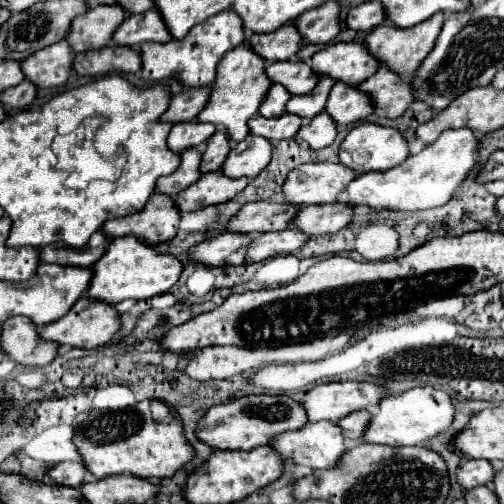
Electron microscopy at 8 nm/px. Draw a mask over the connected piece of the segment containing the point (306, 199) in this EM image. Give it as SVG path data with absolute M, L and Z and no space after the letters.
M306 163L302 167L296 167L286 177L286 183L282 187L282 193L286 197L286 203L292 205L322 205L322 203L336 203L340 197L340 191L346 189L346 185L356 177L352 169L346 169L342 163Z

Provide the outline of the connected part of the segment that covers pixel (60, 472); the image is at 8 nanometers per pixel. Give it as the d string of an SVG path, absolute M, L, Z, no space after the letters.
M64 461L58 463L56 467L52 467L50 477L56 479L60 485L68 485L68 487L82 487L86 483L86 467L82 463L74 463L74 461Z

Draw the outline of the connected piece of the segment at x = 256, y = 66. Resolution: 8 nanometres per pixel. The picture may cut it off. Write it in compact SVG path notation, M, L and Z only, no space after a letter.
M242 43L236 49L228 51L220 59L216 79L212 83L210 99L208 99L204 111L200 111L200 115L196 117L196 121L226 127L228 137L234 143L238 143L248 135L248 125L246 123L248 123L250 117L254 117L258 113L258 105L262 103L270 85L272 83L270 83L268 75L264 73L264 61L258 55L254 55L254 51L248 47L248 43Z

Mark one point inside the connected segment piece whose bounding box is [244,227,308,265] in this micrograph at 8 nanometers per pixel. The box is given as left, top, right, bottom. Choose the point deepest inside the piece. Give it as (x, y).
(267, 245)

